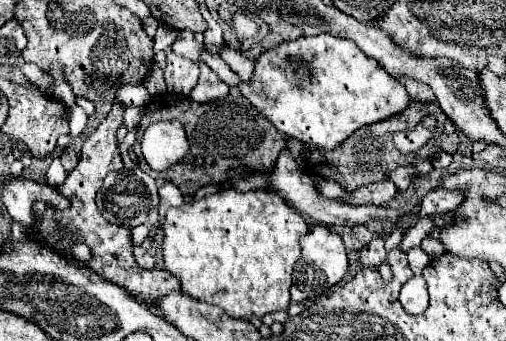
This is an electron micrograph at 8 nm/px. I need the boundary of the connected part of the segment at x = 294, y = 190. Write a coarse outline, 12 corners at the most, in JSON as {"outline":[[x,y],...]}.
{"outline":[[283,148],[269,178],[299,212],[329,226],[397,222],[401,212],[319,196]]}

